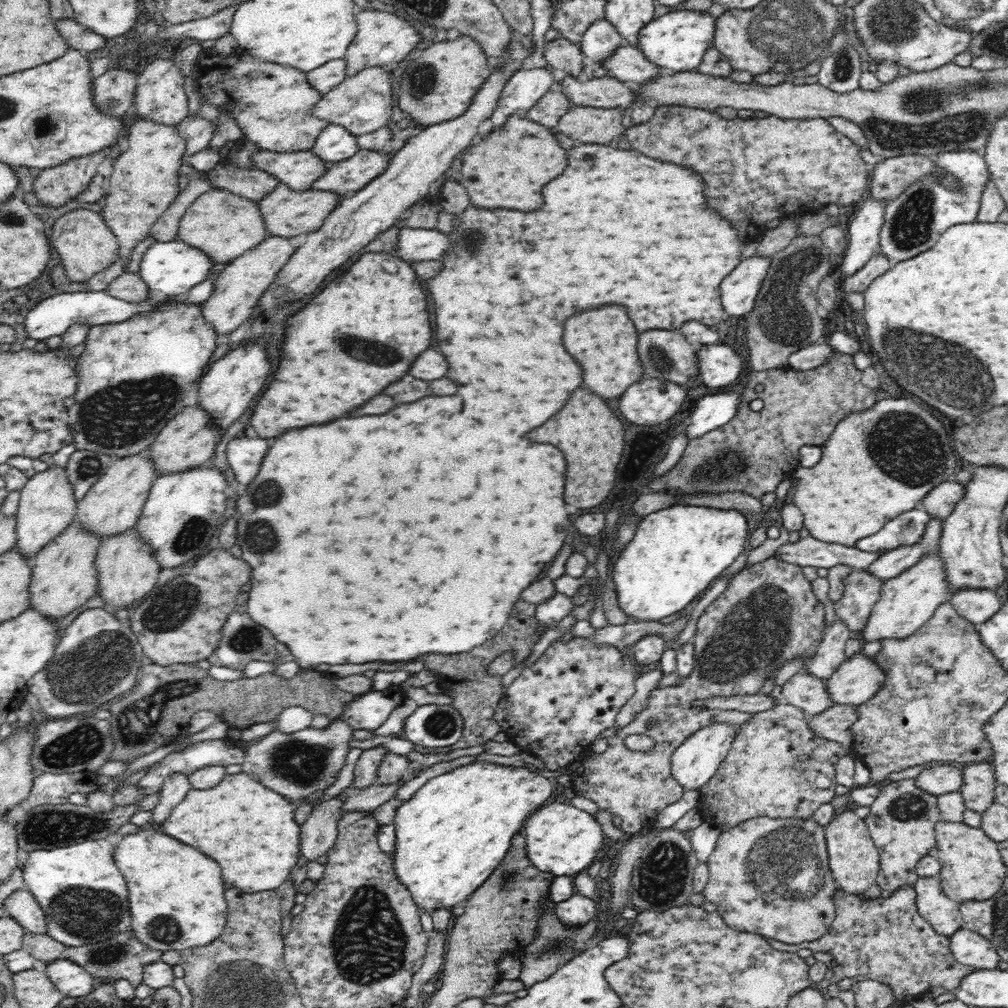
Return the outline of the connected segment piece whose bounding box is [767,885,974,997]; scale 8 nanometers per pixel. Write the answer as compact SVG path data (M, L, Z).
M910 885L895 890L888 898L880 897L876 900L860 900L858 895L838 890L833 898L835 901L834 922L832 922L828 932L820 940L802 942L798 945L785 944L778 940L767 940L767 942L781 952L795 953L802 949L808 949L812 953L830 953L834 956L834 960L838 964L852 964L852 960L854 960L854 968L856 968L856 962L860 966L862 964L870 964L872 954L874 954L874 958L878 954L878 972L870 972L868 976L864 974L864 978L885 983L887 986L890 986L890 989L893 990L896 997L914 997L916 994L922 996L934 986L944 987L944 989L954 992L960 988L960 984L964 982L964 978L970 976L974 970L968 966L958 964L951 952L951 941L949 937L936 932L936 929L918 912L915 896L915 890Z

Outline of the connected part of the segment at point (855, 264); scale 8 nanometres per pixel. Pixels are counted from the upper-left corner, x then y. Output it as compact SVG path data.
M868 197L860 204L854 220L846 220L847 246L840 270L847 279L856 274L880 250L880 226L884 222L885 203Z

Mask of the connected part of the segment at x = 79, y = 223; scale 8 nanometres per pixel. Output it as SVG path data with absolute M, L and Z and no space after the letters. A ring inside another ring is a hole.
M88 209L74 210L57 218L52 226L50 238L52 246L62 258L68 278L74 282L86 282L120 260L119 242L116 235L100 213Z

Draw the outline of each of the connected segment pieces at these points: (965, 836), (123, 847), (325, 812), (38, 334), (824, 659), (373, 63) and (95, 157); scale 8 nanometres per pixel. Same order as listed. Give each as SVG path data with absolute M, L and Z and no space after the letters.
M938 821L935 826L936 858L942 863L938 872L944 894L950 900L963 903L966 900L988 900L1001 890L1006 876L998 843L980 829L962 822Z
M154 829L124 835L113 857L128 887L130 930L140 943L165 953L206 946L220 936L228 906L220 866L212 858Z
M338 797L317 806L302 824L302 856L308 860L316 860L326 854L336 842L338 822L340 820L340 804Z
M72 292L66 294L58 294L52 298L42 300L40 304L36 304L32 310L27 312L23 322L26 338L34 338L34 340L46 341L51 336L62 336L73 324L78 322L87 322L88 324L101 325L112 322L120 322L126 320L132 314L144 314L150 312L156 301L167 299L164 296L152 294L141 303L129 303L113 296L108 292Z
M838 616L827 628L815 655L804 662L805 671L818 678L828 680L837 666L840 666L840 663L847 659L844 649L846 642L850 640L851 631Z
M367 9L366 12L356 16L356 23L358 32L345 57L348 77L356 76L364 69L372 67L391 69L416 50L418 44L422 44L421 34L404 18L396 14Z
M100 151L79 159L70 159L54 168L41 169L33 189L46 207L60 208L86 190L105 162Z

